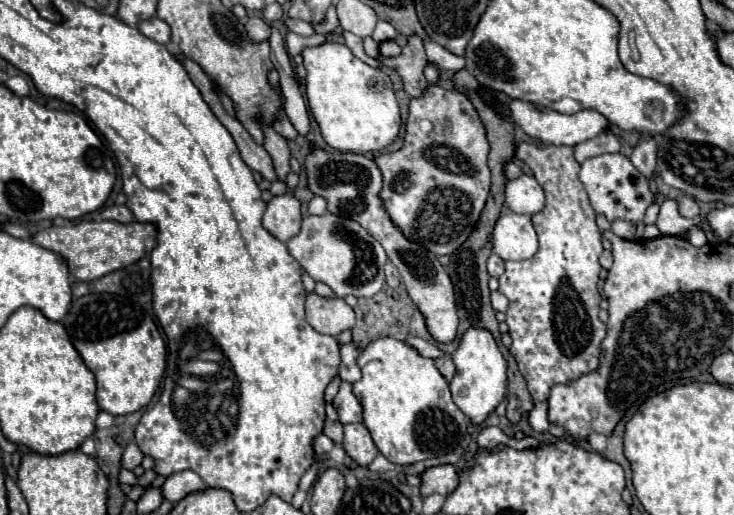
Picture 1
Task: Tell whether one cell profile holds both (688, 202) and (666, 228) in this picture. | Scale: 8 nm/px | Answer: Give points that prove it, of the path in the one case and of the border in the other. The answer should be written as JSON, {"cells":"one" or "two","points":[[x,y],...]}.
{"cells":"two","points":[[675,198],[675,200],[678,202],[680,213],[684,217],[694,218],[699,216]]}

